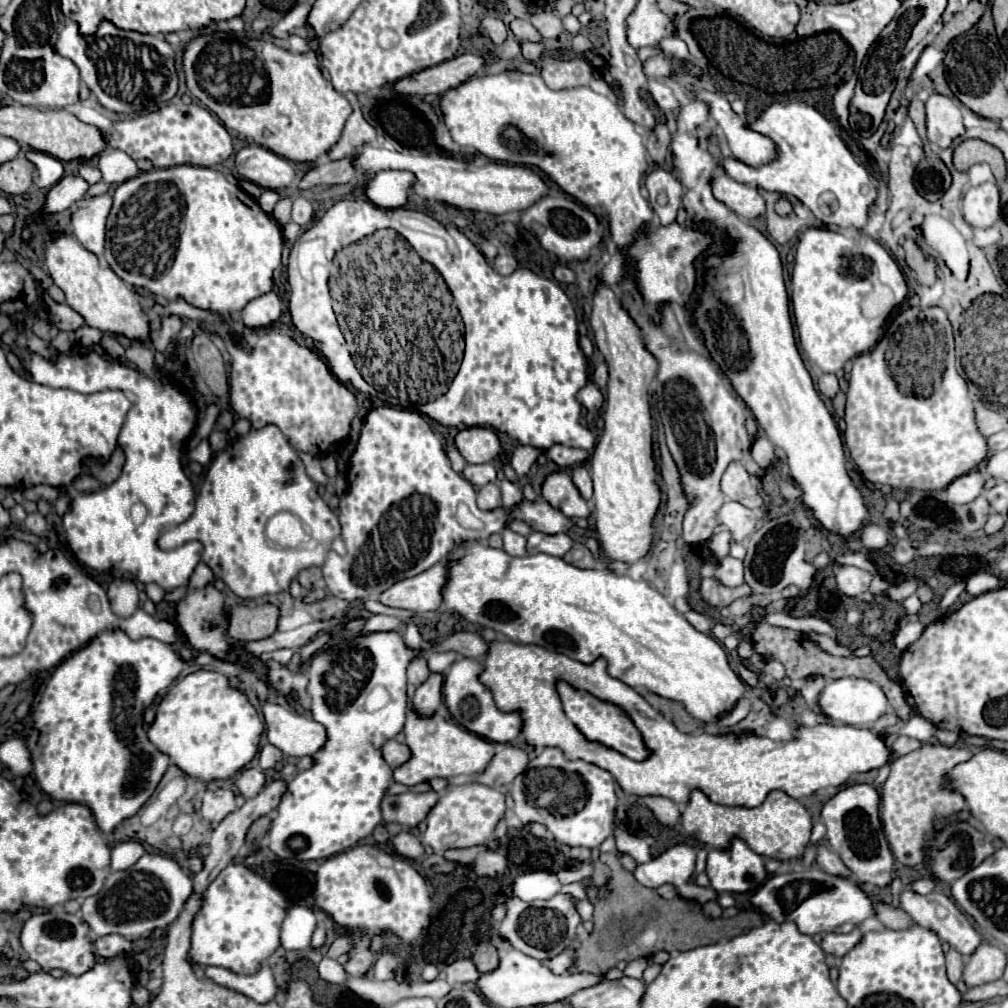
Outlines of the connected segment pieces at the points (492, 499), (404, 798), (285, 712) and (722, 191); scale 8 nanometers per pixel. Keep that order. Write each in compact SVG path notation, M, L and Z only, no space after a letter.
M487 483L487 485L479 487L477 489L477 505L479 505L479 509L487 509L487 511L499 509L501 507L499 485L497 483Z
M401 793L401 795L385 795L381 801L381 815L385 823L399 823L405 827L415 827L423 823L429 811L437 805L439 793Z
M261 703L265 717L267 739L289 757L315 755L327 743L327 729L303 715L295 715L291 709L279 707L277 703Z
M717 175L711 177L711 189L717 201L725 203L733 213L743 219L755 219L765 211L765 201L755 187L737 183L725 175Z

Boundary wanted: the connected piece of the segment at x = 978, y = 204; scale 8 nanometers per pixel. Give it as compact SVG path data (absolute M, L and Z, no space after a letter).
M997 185L971 187L963 197L963 217L971 227L991 227L1001 217Z

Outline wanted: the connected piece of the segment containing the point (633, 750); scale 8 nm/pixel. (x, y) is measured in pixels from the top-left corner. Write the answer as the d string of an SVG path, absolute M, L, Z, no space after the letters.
M557 681L557 693L561 697L565 715L583 733L583 737L587 741L595 741L595 743L605 745L607 749L615 749L633 761L645 761L651 755L651 751L643 743L639 729L635 727L635 723L629 719L629 715L619 705L613 705L609 701L601 701L587 691L579 691L579 689L571 687L565 681Z

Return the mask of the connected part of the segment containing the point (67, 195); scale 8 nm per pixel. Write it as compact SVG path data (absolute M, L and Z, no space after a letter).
M79 175L63 177L49 191L47 201L45 201L45 207L43 207L43 215L59 213L59 211L65 211L65 209L73 207L73 203L77 199L83 199L87 195L87 189L89 189L89 183L83 177L79 177Z

